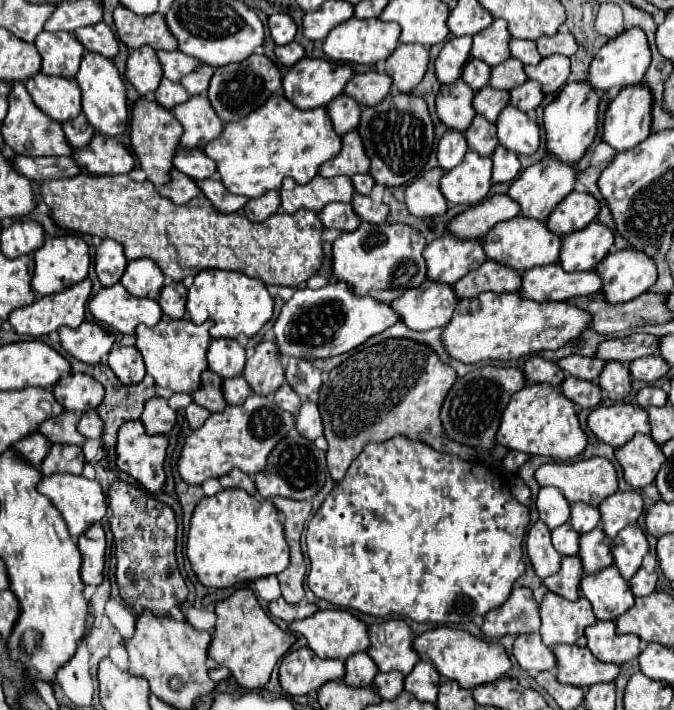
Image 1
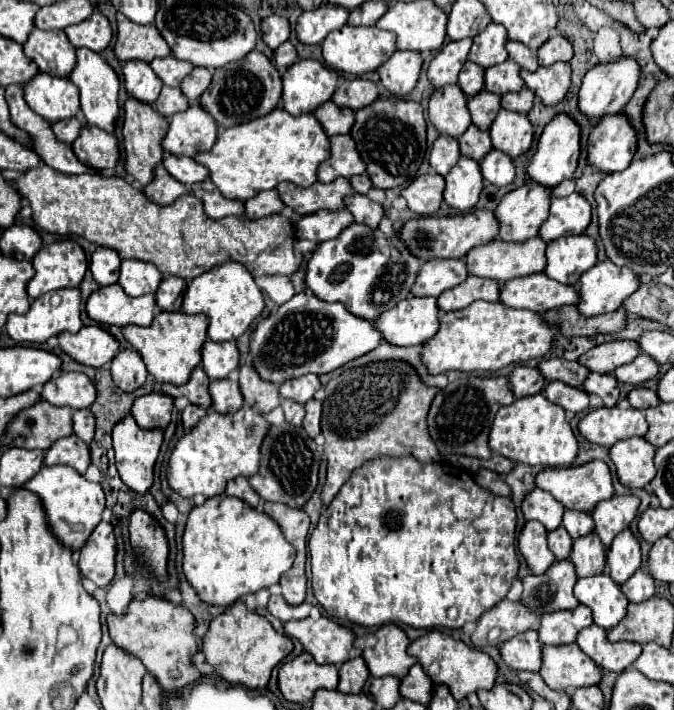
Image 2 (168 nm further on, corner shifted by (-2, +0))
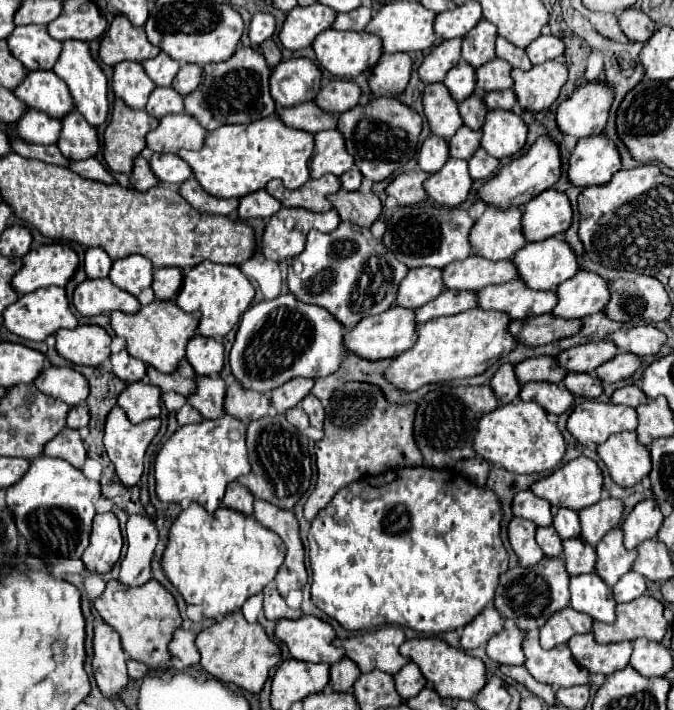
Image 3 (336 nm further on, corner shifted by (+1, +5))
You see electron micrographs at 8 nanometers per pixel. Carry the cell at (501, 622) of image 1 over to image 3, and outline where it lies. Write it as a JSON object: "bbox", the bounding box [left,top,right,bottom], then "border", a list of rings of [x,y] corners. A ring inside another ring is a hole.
{"bbox":[461,605,503,651],"border":[[[487,605],[469,625],[465,625],[461,635],[461,647],[467,651],[487,645],[487,641],[503,629],[503,623],[503,617],[499,617],[493,605]]]}

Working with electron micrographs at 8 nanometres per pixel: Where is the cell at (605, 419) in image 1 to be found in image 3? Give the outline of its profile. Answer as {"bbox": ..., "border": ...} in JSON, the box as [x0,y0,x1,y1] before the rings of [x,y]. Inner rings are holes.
{"bbox":[567,399,637,443],"border":[[[587,399],[579,403],[567,419],[567,431],[581,443],[603,443],[609,435],[637,429],[637,413],[633,407],[599,403]]]}

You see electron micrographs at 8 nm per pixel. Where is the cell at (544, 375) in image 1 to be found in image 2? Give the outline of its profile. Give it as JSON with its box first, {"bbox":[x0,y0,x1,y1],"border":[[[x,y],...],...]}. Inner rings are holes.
{"bbox":[510,366,546,398],"border":[[[516,366],[516,370],[510,376],[510,386],[516,398],[524,398],[542,392],[542,388],[546,386],[546,378],[540,374],[538,368]]]}

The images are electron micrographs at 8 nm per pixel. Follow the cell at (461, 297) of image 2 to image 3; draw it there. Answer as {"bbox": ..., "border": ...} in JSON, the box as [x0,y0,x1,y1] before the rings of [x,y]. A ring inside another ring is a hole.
{"bbox":[415,293,473,323],"border":[[[441,293],[437,299],[429,301],[429,305],[423,305],[421,309],[415,309],[415,321],[427,323],[437,317],[449,317],[463,313],[473,307],[473,293]]]}

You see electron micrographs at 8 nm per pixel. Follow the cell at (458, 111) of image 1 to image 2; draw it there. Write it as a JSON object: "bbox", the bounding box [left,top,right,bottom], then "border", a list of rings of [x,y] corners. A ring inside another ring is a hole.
{"bbox":[428,84,472,138],"border":[[[458,84],[440,88],[432,94],[428,118],[444,136],[460,138],[460,134],[464,134],[472,120],[466,108],[466,94],[460,90]]]}

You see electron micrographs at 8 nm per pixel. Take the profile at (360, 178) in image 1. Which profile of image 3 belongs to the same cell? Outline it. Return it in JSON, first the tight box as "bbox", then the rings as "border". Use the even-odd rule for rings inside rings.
{"bbox":[339,167,363,191],"border":[[[357,167],[349,169],[347,173],[343,173],[343,175],[339,177],[341,187],[343,187],[343,189],[347,189],[347,191],[357,191],[357,189],[359,189],[359,185],[361,185],[361,179],[363,179],[363,175],[361,175],[361,171],[359,171]]]}

